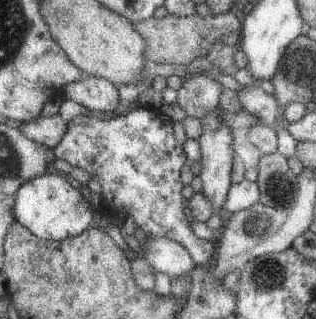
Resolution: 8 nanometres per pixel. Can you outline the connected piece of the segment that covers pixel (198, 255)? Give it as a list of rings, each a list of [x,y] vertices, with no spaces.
[[[139,106],[124,115],[110,120],[97,120],[89,116],[75,116],[69,121],[69,130],[61,143],[54,149],[57,158],[87,171],[91,178],[102,188],[101,206],[107,206],[125,218],[131,217],[133,223],[140,228],[147,238],[169,238],[187,250],[194,266],[209,268],[215,258],[215,244],[197,238],[190,228],[191,222],[183,212],[186,202],[182,197],[183,183],[180,170],[187,158],[182,146],[173,136],[173,121],[160,114],[159,109],[152,106]]]

